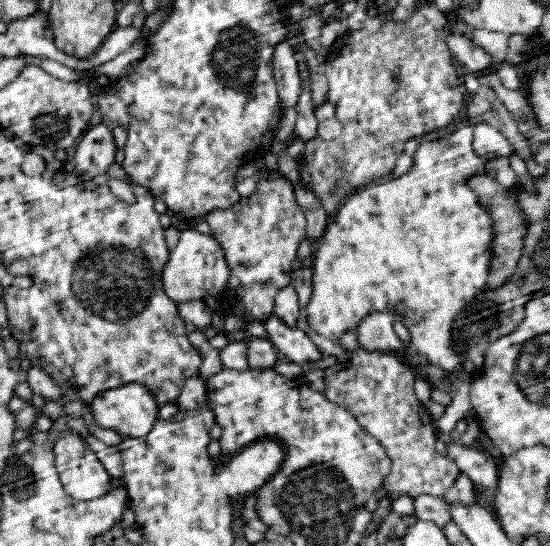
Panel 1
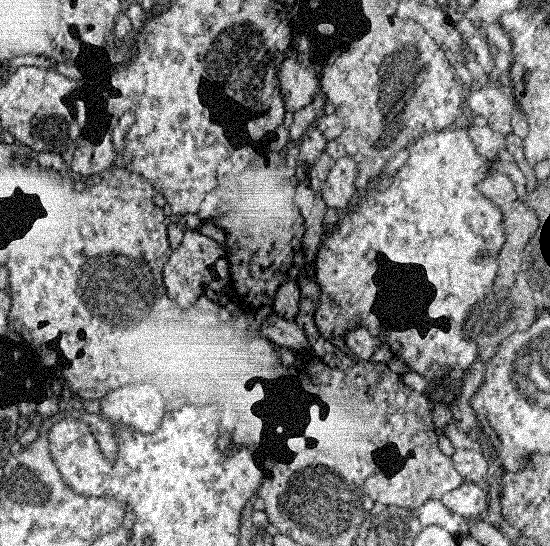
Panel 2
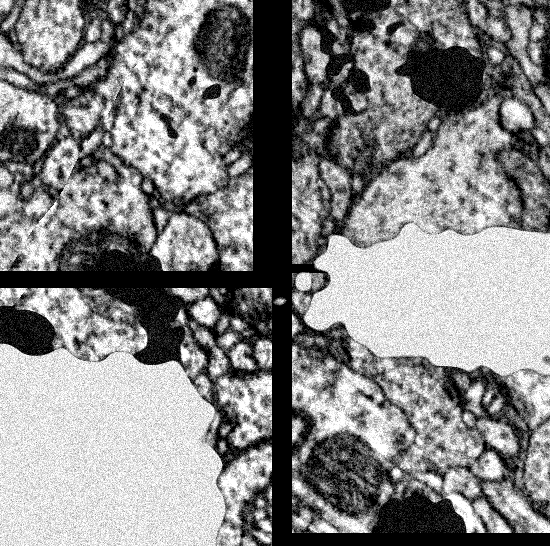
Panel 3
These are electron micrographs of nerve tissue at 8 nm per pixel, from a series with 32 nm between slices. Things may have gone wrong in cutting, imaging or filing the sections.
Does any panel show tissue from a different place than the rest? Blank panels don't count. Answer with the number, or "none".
none

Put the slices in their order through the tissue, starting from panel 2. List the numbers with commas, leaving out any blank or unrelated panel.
2, 3, 1

